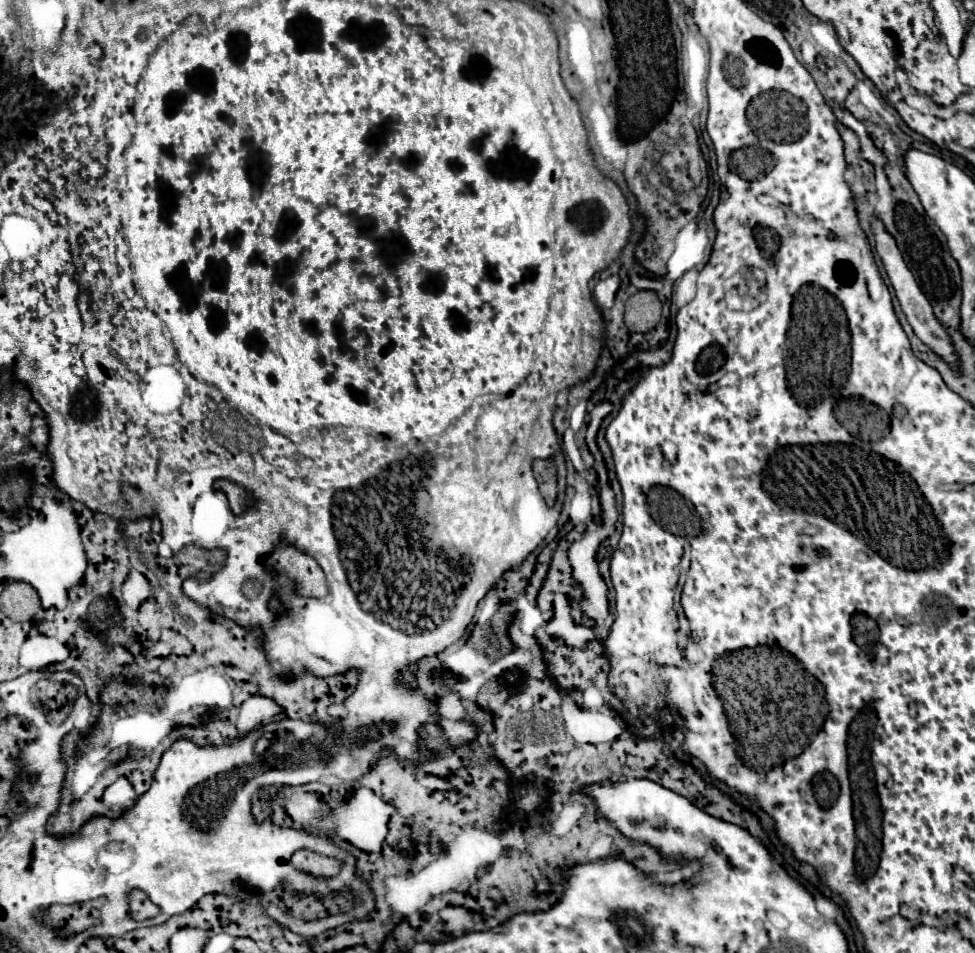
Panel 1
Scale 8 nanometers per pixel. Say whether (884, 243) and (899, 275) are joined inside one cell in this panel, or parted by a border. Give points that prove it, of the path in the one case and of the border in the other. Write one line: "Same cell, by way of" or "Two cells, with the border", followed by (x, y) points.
Same cell, by way of (894, 259)

